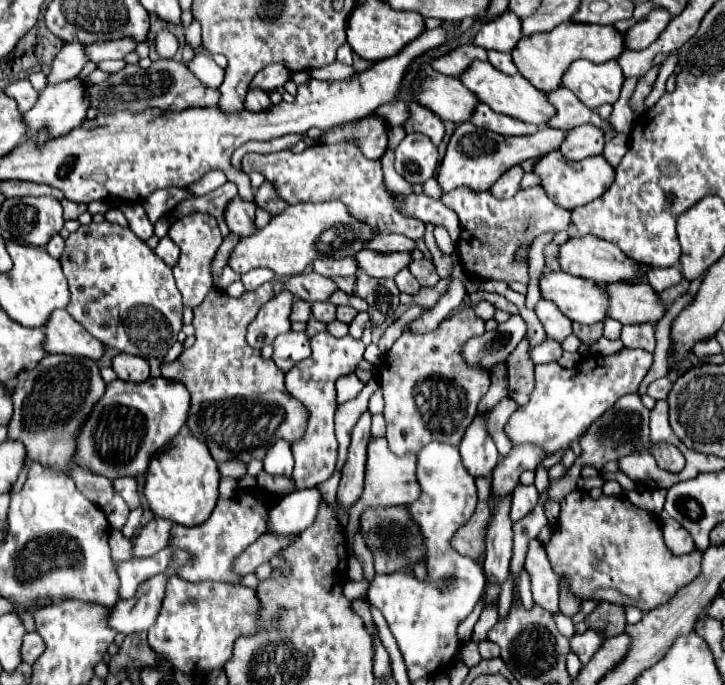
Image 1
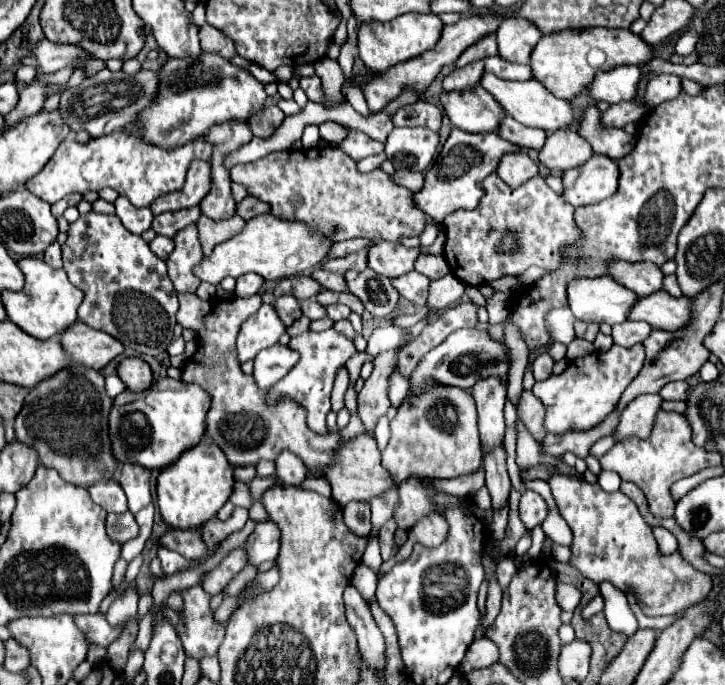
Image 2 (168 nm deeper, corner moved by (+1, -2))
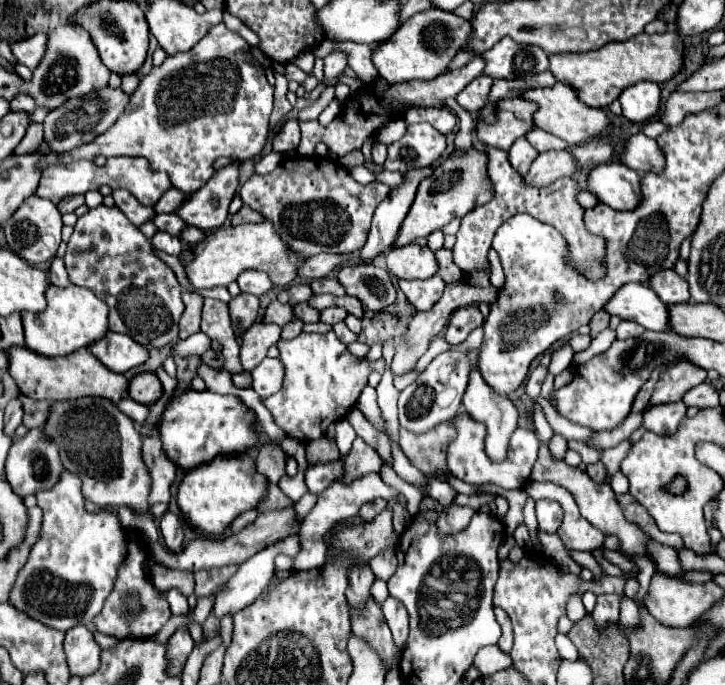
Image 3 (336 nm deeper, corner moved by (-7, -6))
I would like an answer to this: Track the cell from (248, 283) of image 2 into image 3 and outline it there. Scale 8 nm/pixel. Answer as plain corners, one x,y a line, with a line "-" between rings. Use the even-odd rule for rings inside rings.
258,270
242,272
242,276
238,276
238,284
240,284
242,292
254,294
254,296
262,296
264,292
268,292
272,288
272,282
266,276
266,272
258,272

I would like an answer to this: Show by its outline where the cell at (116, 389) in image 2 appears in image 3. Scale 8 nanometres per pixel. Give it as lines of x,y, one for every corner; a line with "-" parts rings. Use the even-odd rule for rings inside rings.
126,398
126,400
122,400
120,404
118,404
118,408
120,408
120,412
124,412
126,416
130,416
134,422
138,422
138,424
144,424
146,422
146,418
148,418
148,406
142,406
142,404
138,404
138,402
134,402
132,398

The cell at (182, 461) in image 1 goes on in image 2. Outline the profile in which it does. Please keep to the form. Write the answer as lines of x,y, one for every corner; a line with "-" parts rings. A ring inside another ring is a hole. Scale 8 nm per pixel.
210,440
184,450
176,462
164,466
156,478
156,496
162,520
172,528
198,528
226,504
232,492
232,466
228,464
224,452

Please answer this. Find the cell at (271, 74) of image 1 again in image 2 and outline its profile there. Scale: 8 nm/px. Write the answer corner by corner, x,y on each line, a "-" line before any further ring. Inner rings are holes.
202,52
200,58
170,58
160,70
160,94
158,100
146,108
140,114
140,124
144,126
144,140
152,142
162,148
176,148
180,144
186,144
198,136
206,136
208,128
216,122
226,122
226,120
248,120
250,114
258,112
264,108
264,102
268,94
264,92
264,84
258,82
254,76
250,76
244,68
232,66
228,60
220,58
218,54

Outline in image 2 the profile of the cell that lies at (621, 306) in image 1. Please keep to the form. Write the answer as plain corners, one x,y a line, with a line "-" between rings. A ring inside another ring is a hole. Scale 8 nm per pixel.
664,290
638,298
628,312
628,320
644,320
658,330
678,330
690,320
690,300
686,296
674,298

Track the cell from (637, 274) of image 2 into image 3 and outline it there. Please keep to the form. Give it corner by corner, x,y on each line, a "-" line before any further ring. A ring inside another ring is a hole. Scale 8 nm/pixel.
674,270
656,272
648,284
666,304
684,304
690,300
688,282
682,276
678,276

